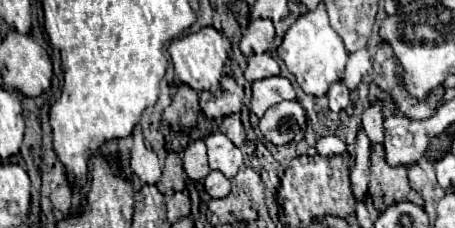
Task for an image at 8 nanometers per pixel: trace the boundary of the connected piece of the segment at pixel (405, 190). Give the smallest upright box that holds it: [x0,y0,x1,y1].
[368,145,424,211]

